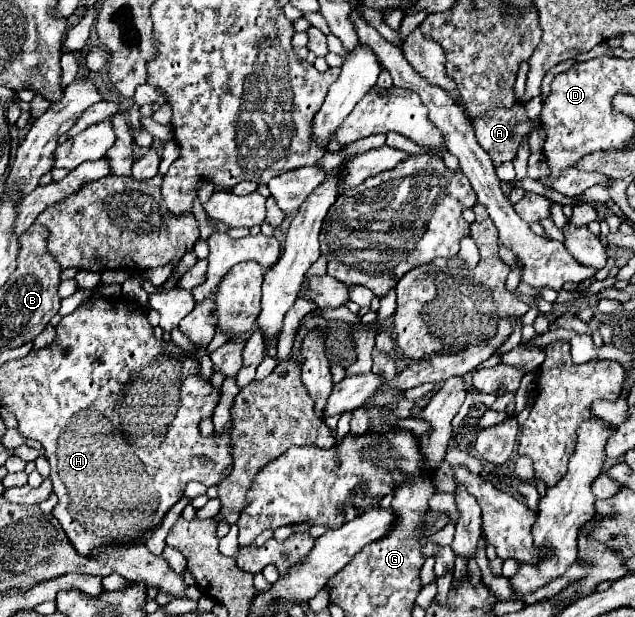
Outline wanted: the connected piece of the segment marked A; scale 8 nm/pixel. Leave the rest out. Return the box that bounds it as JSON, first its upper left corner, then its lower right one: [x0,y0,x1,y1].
[469,103,533,167]

